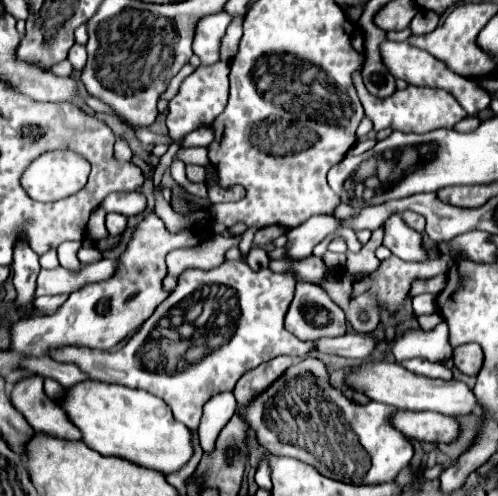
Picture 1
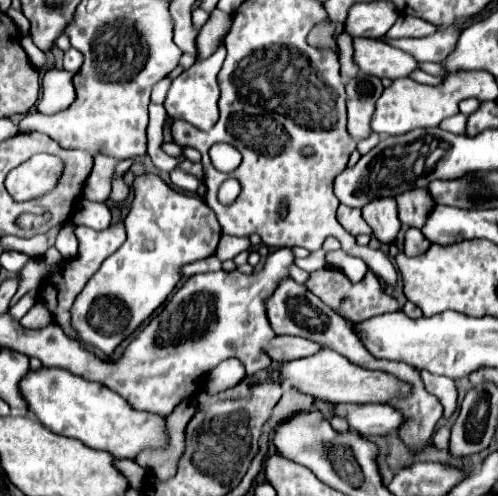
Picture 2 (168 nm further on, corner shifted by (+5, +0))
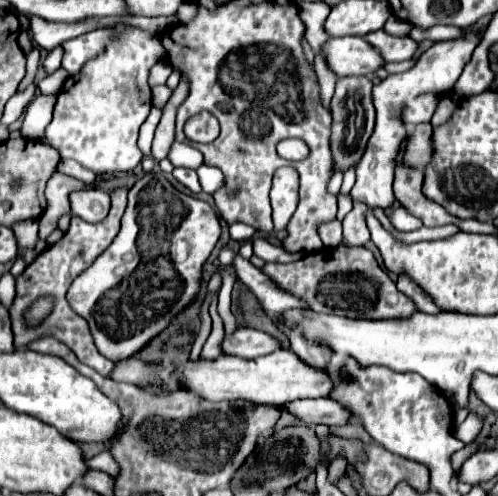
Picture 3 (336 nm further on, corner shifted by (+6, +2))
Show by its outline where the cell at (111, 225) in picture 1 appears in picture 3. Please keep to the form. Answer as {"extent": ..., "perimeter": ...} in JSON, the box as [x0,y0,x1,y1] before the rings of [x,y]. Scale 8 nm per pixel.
{"extent":[70,190,110,222],"perimeter":[[[84,190],[70,194],[72,214],[86,222],[102,222],[110,210],[110,196],[102,190]]]}

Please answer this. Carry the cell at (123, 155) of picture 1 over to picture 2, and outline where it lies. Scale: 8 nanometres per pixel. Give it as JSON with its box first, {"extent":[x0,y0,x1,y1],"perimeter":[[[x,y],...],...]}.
{"extent":[83,156,115,202],"perimeter":[[[95,156],[93,170],[83,186],[83,196],[95,202],[105,202],[111,194],[111,174],[115,168],[115,160],[109,160],[109,156]]]}

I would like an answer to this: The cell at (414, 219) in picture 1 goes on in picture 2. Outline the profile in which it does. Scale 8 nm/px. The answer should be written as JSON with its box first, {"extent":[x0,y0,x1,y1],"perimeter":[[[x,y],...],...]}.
{"extent":[395,188,435,228],"perimeter":[[[413,188],[413,190],[401,192],[399,196],[395,196],[395,200],[399,204],[399,220],[405,226],[413,226],[413,228],[423,228],[423,224],[427,222],[427,216],[435,208],[435,202],[429,196],[427,188]]]}

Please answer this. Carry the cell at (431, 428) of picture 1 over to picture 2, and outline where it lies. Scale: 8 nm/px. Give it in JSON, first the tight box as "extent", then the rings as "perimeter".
{"extent":[333,404,401,438],"perimeter":[[[335,404],[333,416],[347,420],[349,428],[365,438],[385,436],[401,424],[401,416],[387,404]]]}

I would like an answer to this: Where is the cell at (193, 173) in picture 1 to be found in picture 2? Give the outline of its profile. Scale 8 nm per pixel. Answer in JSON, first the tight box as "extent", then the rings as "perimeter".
{"extent":[171,170,201,192],"perimeter":[[[173,170],[171,172],[171,182],[183,190],[189,190],[189,192],[197,192],[201,180],[195,178],[193,174],[187,174],[187,172],[181,172],[181,170]]]}

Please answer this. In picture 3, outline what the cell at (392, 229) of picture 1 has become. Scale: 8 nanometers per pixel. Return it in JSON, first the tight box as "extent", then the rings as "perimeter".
{"extent":[352,30,482,210],"perimeter":[[[470,30],[460,38],[436,42],[432,48],[428,48],[420,58],[418,64],[402,74],[390,74],[386,80],[382,80],[378,86],[374,86],[374,106],[376,106],[376,130],[368,142],[368,148],[358,162],[356,168],[356,184],[352,188],[352,198],[356,202],[366,204],[368,208],[382,208],[388,210],[396,198],[392,194],[392,178],[394,178],[394,158],[400,150],[400,144],[408,132],[408,128],[398,118],[402,106],[406,100],[424,94],[424,92],[448,92],[456,84],[458,76],[462,74],[462,68],[470,62],[470,56],[478,42],[482,40],[482,34],[478,30]]]}

